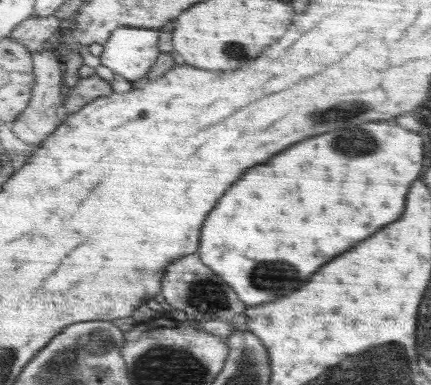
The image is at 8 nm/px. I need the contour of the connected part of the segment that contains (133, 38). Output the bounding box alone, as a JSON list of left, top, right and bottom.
[98,27,160,83]

